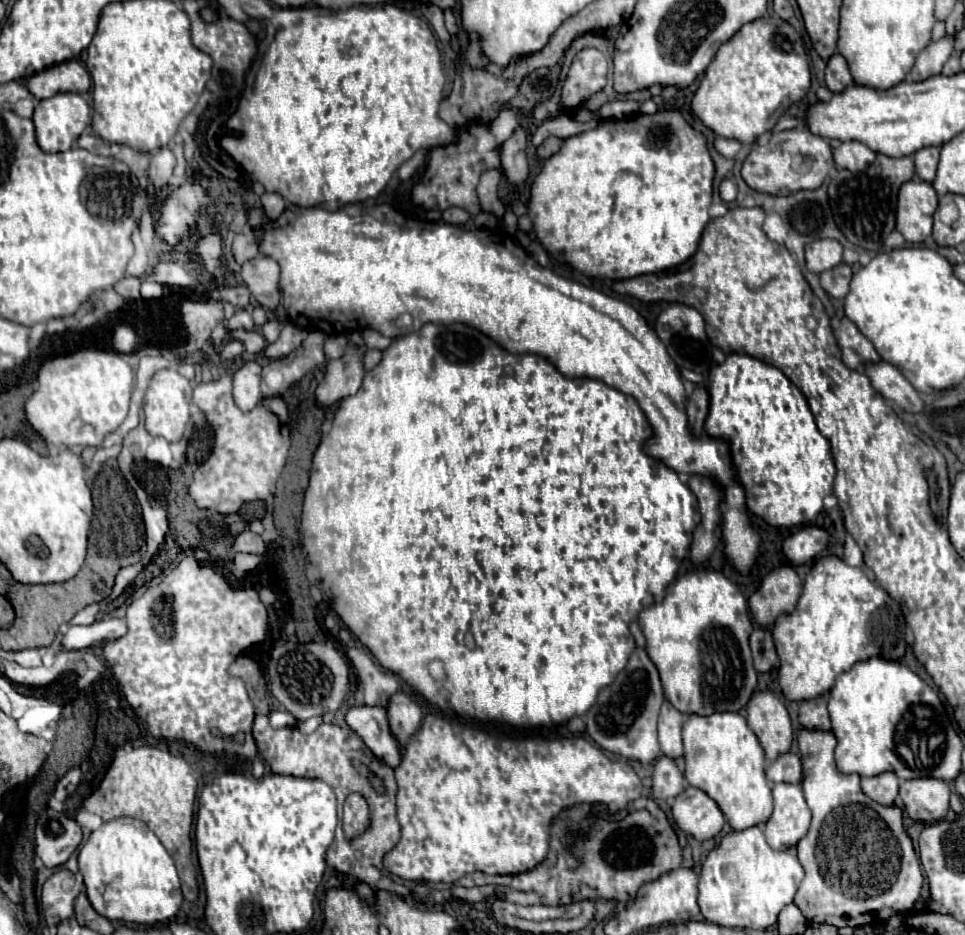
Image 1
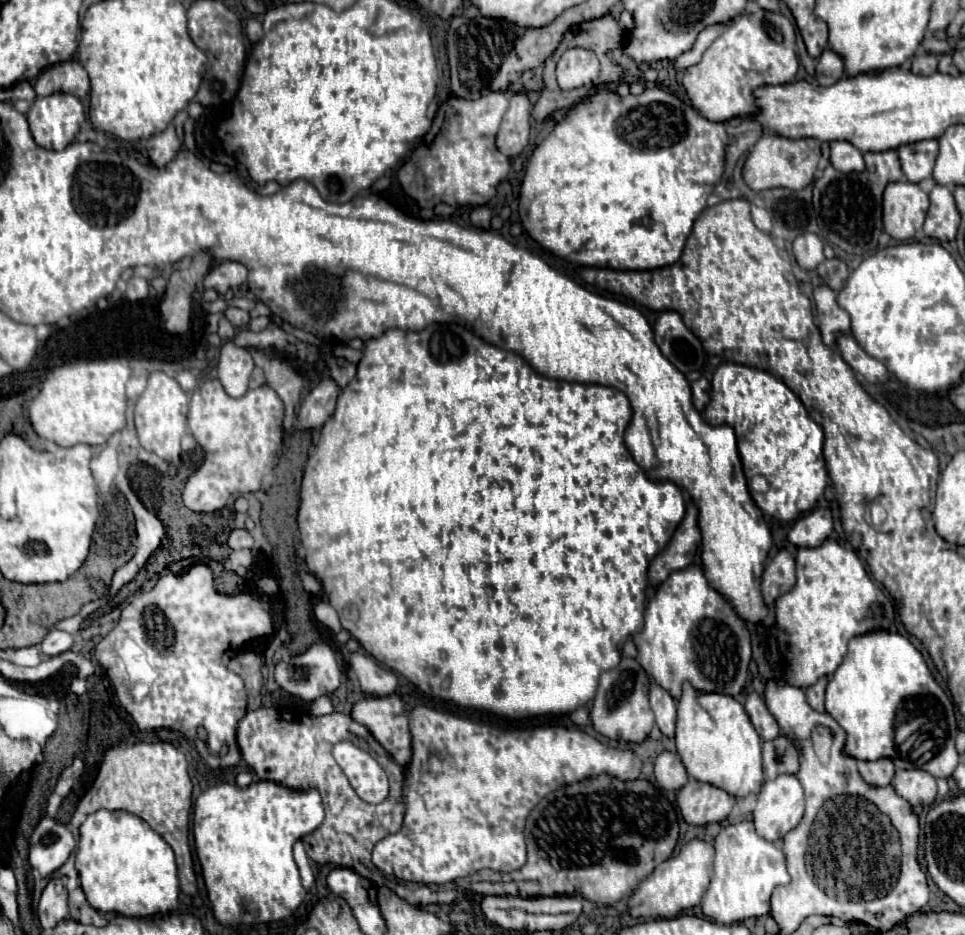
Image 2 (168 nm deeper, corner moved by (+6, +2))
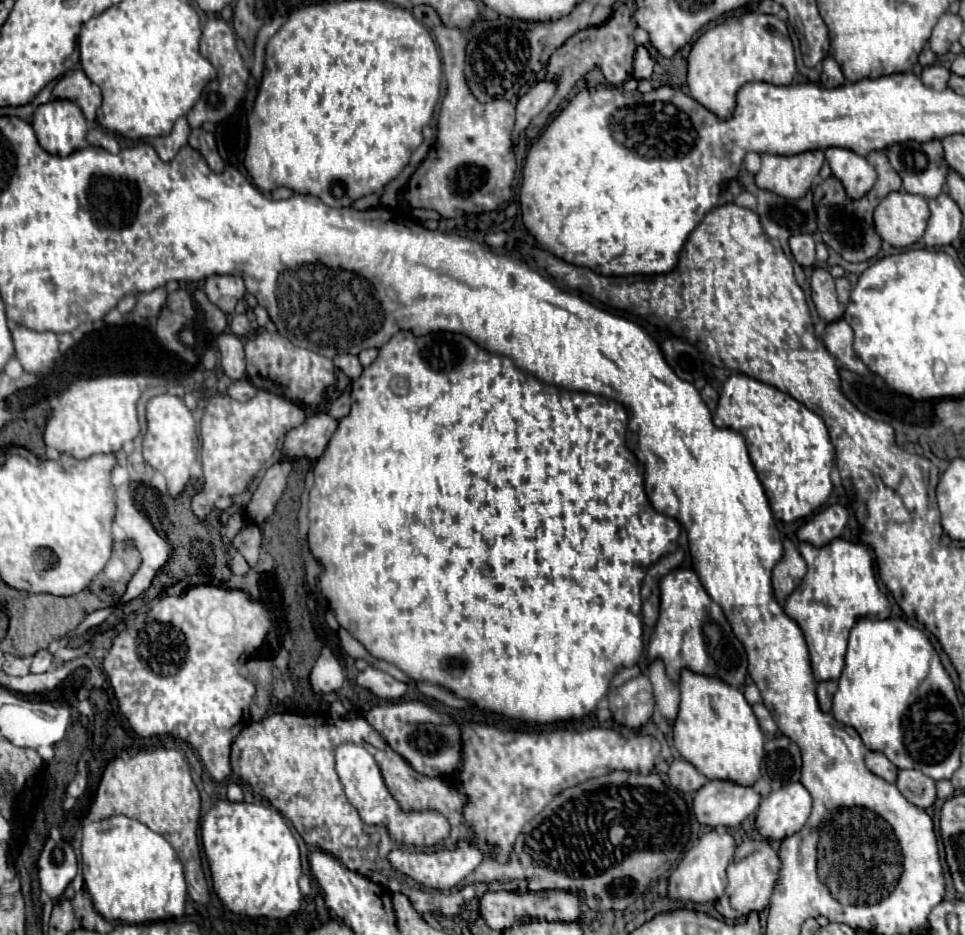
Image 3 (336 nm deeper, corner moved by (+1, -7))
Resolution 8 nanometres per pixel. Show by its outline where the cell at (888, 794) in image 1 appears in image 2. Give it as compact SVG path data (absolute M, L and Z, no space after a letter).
M881 758L875 762L859 760L857 766L859 766L863 780L869 784L875 784L875 786L889 786L893 780L893 774L895 774L895 766L889 758Z

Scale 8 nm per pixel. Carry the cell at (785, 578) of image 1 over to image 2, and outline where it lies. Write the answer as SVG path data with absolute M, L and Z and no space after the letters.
M779 550L777 556L765 566L761 592L767 604L773 604L781 594L789 592L795 584L795 562L787 550Z

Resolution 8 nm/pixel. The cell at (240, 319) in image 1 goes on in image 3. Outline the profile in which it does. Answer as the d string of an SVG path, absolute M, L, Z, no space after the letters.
M234 315L230 321L230 331L238 337L244 337L250 333L250 321L246 315Z

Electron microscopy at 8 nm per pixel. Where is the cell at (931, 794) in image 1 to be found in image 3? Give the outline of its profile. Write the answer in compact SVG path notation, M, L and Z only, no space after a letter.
M900 771L896 787L916 807L928 809L936 801L936 781L918 771Z

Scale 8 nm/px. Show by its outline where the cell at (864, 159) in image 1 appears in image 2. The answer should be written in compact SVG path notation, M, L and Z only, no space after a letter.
M831 142L831 164L839 172L861 172L863 154L849 142Z

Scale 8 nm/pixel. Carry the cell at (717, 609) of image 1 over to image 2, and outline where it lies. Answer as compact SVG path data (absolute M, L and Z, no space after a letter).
M691 564L689 568L671 572L669 578L657 588L655 596L649 600L645 608L645 628L633 636L633 642L637 646L637 662L645 668L645 672L663 686L673 698L681 696L681 684L689 680L693 688L703 692L721 692L729 696L737 696L747 680L747 666L751 660L751 638L745 628L745 622L733 612L729 602L715 592L705 574L703 568L697 564Z

